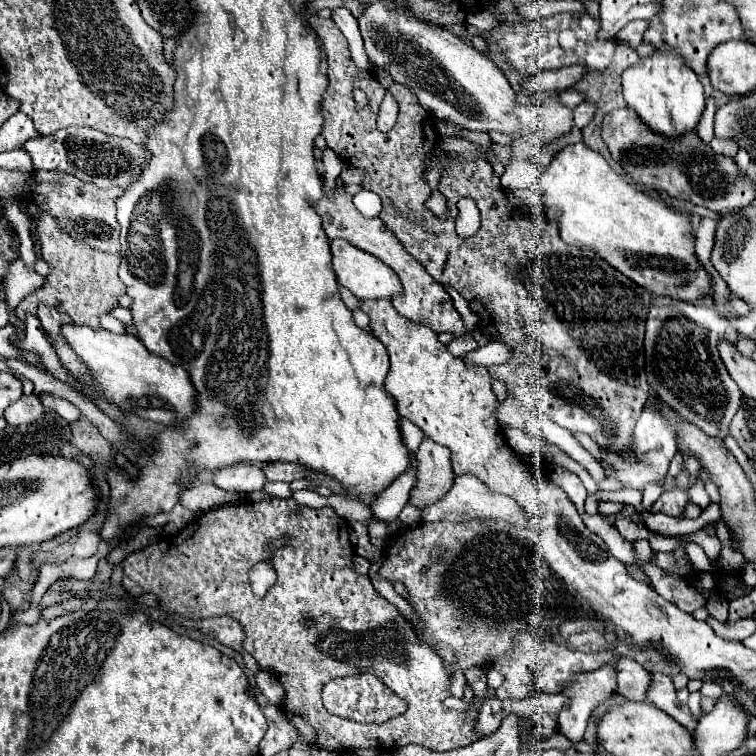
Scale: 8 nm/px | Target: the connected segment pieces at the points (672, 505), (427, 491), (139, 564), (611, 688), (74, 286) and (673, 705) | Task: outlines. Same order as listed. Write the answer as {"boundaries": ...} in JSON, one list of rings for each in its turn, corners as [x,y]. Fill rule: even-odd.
{"boundaries":[[[[678,476],[676,482],[678,482],[678,490],[674,490],[674,492],[664,492],[664,494],[658,498],[658,502],[650,508],[650,512],[664,512],[664,514],[670,514],[670,516],[682,516],[684,506],[688,504],[686,488],[690,486],[690,482],[688,482],[686,476]]],[[[424,440],[416,452],[418,460],[418,482],[410,492],[410,504],[426,506],[436,498],[442,498],[454,480],[454,472],[450,466],[450,450],[444,446]]],[[[292,498],[280,500],[260,500],[260,502],[240,502],[232,506],[218,508],[210,514],[200,514],[182,528],[176,536],[168,540],[158,540],[146,548],[128,554],[122,562],[124,580],[122,588],[138,598],[142,594],[154,594],[162,608],[180,614],[190,620],[230,616],[244,626],[244,650],[254,656],[258,668],[276,676],[284,688],[284,698],[280,710],[286,720],[296,728],[298,736],[314,746],[328,752],[356,752],[362,748],[372,750],[394,750],[396,746],[418,744],[430,750],[454,750],[472,744],[478,736],[472,732],[474,722],[466,718],[466,712],[446,710],[442,700],[446,700],[450,676],[444,670],[442,660],[432,648],[422,644],[414,630],[408,626],[406,618],[386,602],[370,584],[368,576],[358,576],[352,568],[354,548],[348,540],[348,522],[338,518],[334,508],[312,510],[298,506]],[[290,534],[290,546],[272,550],[270,564],[276,570],[276,584],[268,588],[264,598],[258,598],[250,586],[250,570],[264,560],[266,544]],[[368,672],[378,676],[392,692],[398,692],[408,702],[408,710],[382,724],[366,724],[346,720],[326,712],[322,704],[322,686],[338,676],[350,676]]],[[[602,666],[594,672],[574,674],[566,690],[560,692],[568,702],[558,712],[558,728],[572,744],[578,744],[584,738],[592,710],[616,694],[614,670],[612,666]]],[[[44,214],[38,224],[38,238],[40,238],[40,250],[42,258],[54,268],[50,276],[46,276],[46,286],[36,290],[34,294],[26,296],[18,306],[16,314],[20,320],[24,320],[26,312],[36,312],[36,306],[40,302],[46,302],[48,306],[56,308],[58,312],[70,314],[74,324],[84,324],[90,328],[100,328],[98,314],[104,314],[118,306],[116,296],[126,292],[126,286],[118,278],[118,266],[120,256],[118,254],[104,254],[98,250],[92,250],[84,242],[78,242],[70,238],[66,232],[60,232],[58,224],[50,214]]],[[[652,674],[650,690],[648,690],[646,700],[650,704],[654,704],[656,708],[664,710],[668,716],[672,716],[684,728],[688,728],[688,730],[694,730],[696,728],[696,722],[694,722],[694,718],[690,714],[690,708],[678,704],[674,686],[672,686],[672,680],[668,676],[664,676],[664,674]]]]}

